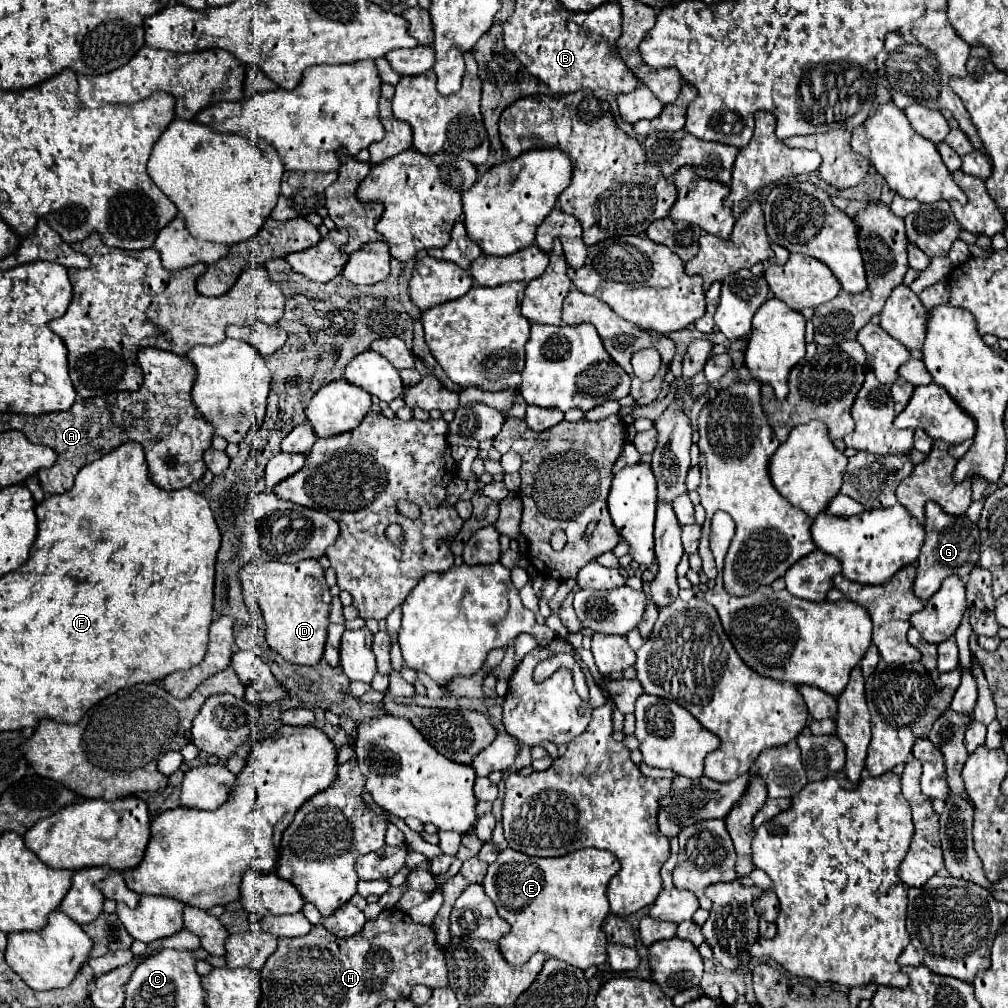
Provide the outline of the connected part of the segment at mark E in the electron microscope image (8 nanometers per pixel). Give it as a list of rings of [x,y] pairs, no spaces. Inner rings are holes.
[[[513,848],[499,852],[499,858],[493,864],[489,864],[483,888],[487,896],[495,902],[499,916],[511,924],[509,934],[505,934],[499,940],[503,958],[509,964],[525,964],[531,958],[531,954],[543,952],[581,970],[603,964],[607,960],[607,936],[603,936],[603,920],[609,916],[607,884],[619,872],[619,868],[621,864],[613,852],[597,848],[575,850],[561,858],[533,858]]]

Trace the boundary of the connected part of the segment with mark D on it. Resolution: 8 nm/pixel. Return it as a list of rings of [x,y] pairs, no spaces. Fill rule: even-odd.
[[[317,560],[297,564],[249,562],[239,572],[245,592],[251,592],[259,604],[267,626],[267,644],[285,660],[301,666],[315,666],[323,658],[329,630],[331,594],[325,582],[325,570]]]

